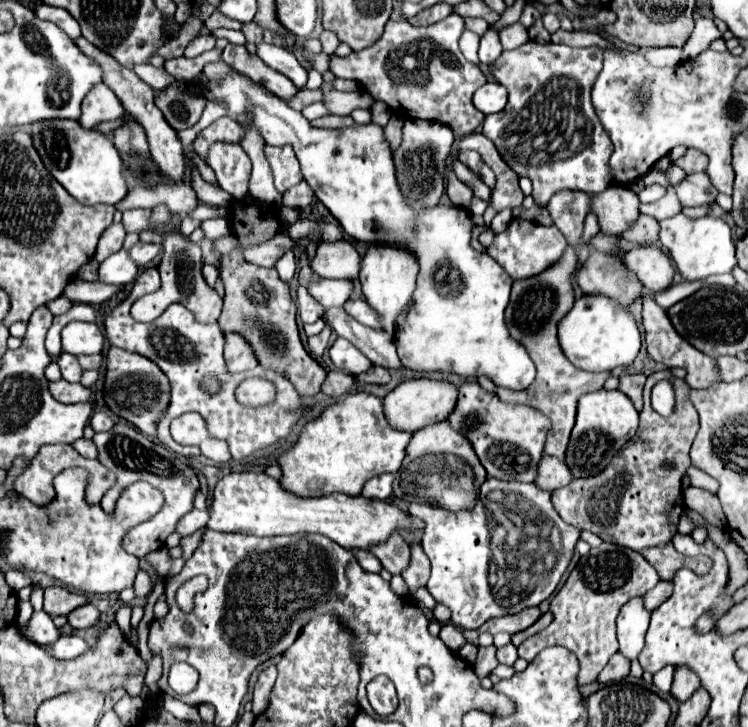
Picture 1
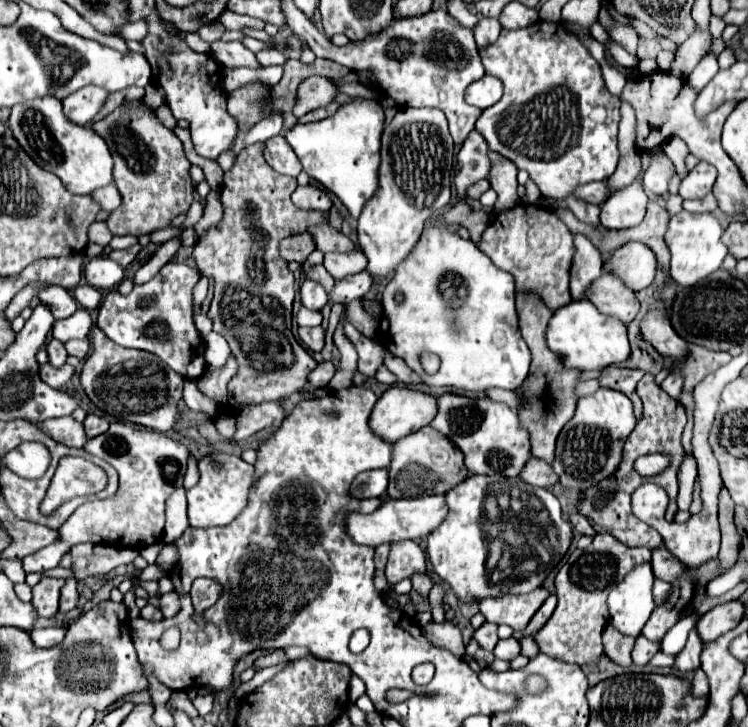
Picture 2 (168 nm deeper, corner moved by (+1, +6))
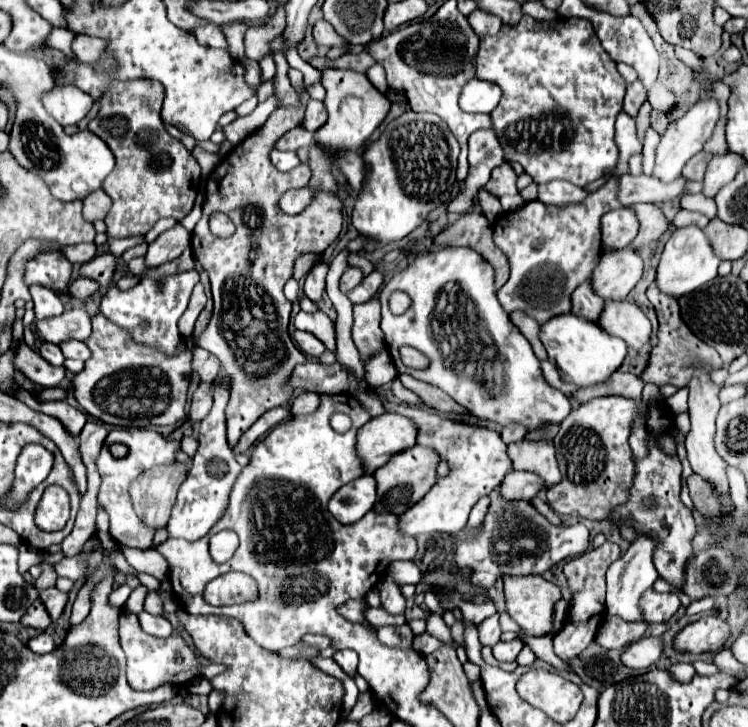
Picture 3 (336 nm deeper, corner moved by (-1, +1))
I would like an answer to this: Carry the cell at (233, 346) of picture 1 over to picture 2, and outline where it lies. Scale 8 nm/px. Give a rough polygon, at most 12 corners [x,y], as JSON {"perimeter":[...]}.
{"perimeter":[[231,356],[225,368],[209,370],[197,380],[197,388],[227,404],[227,384],[237,370]]}

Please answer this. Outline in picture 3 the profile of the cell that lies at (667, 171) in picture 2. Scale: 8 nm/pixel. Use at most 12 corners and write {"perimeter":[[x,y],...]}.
{"perimeter":[[717,97],[671,121],[653,177],[673,183],[719,121]]}

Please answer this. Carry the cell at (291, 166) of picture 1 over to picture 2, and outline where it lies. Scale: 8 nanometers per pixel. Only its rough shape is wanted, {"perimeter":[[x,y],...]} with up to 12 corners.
{"perimeter":[[283,136],[265,144],[265,160],[287,176],[301,172],[301,162]]}

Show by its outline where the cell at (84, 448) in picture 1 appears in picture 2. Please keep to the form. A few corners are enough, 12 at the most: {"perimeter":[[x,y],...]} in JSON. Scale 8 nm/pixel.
{"perimeter":[[71,416],[33,422],[55,442],[81,448],[83,424]]}

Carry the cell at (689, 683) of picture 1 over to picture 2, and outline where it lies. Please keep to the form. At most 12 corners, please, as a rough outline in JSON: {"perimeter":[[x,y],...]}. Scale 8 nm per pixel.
{"perimeter":[[693,628],[687,646],[677,654],[675,668],[689,674],[699,668],[703,642]]}

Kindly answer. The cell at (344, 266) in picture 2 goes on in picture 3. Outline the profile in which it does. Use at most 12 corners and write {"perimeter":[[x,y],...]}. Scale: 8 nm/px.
{"perimeter":[[347,267],[341,291],[347,293],[363,279],[359,267]]}

